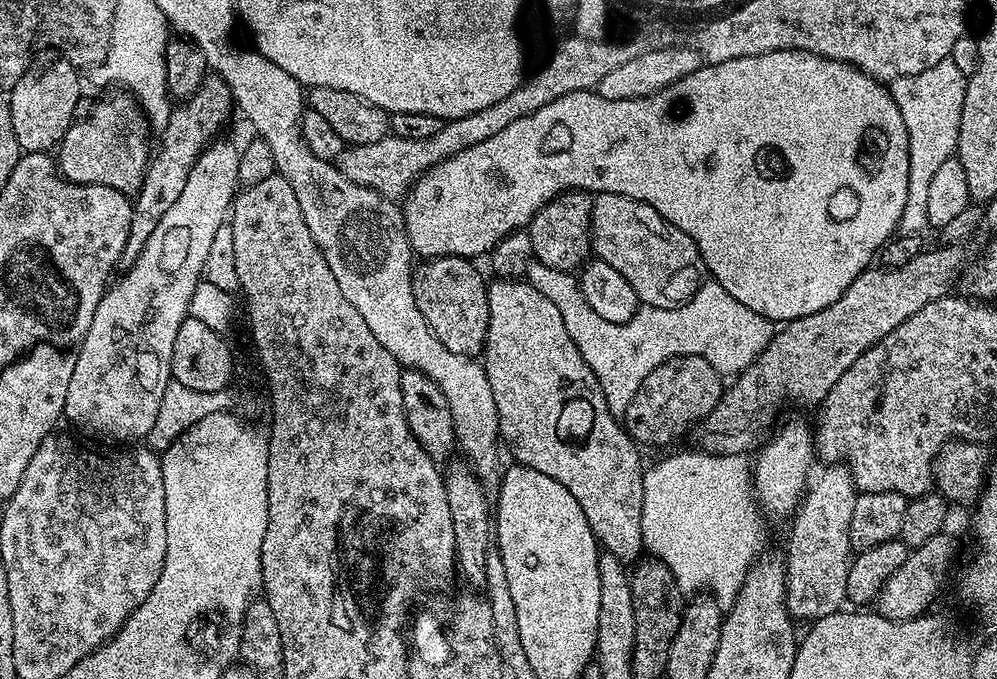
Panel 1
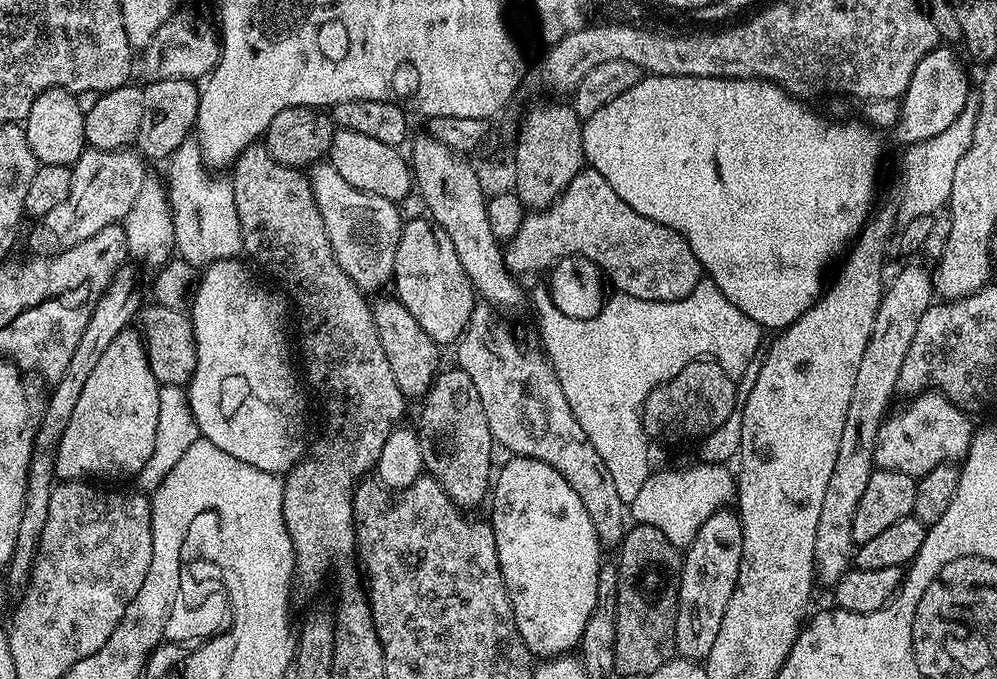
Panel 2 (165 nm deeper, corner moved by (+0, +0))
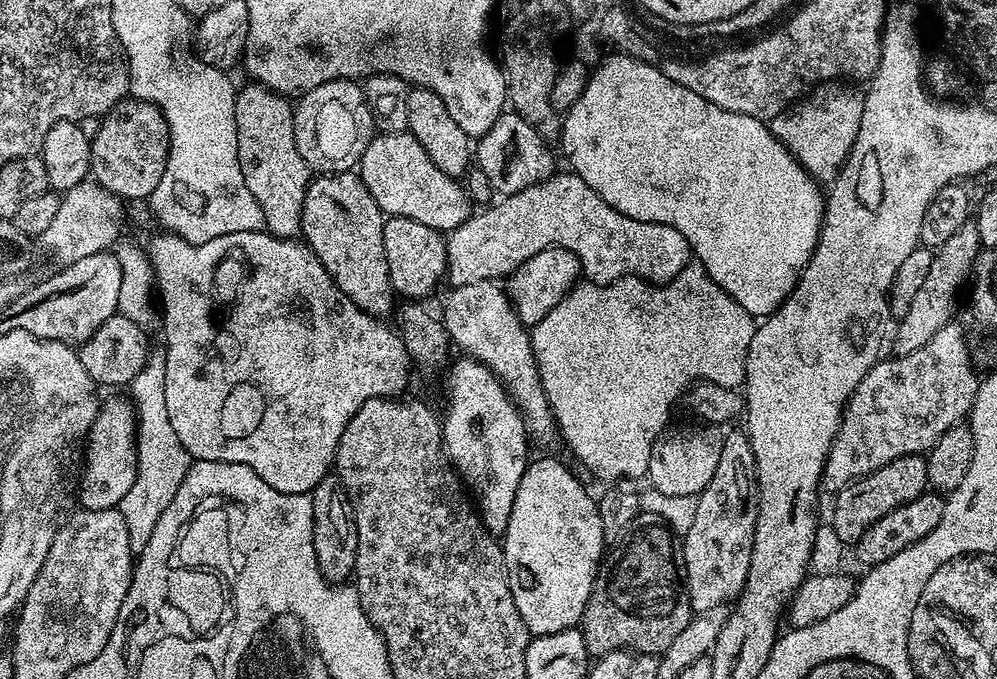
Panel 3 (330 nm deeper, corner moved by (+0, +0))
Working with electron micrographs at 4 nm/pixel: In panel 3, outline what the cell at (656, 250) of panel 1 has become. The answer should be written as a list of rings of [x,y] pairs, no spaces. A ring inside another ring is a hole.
[[[571,170],[557,171],[547,180],[538,182],[526,190],[518,190],[518,194],[503,197],[495,206],[485,207],[477,214],[469,215],[462,226],[447,233],[448,267],[446,280],[452,288],[473,284],[479,280],[495,280],[512,275],[522,262],[534,258],[547,248],[565,248],[580,259],[580,270],[583,279],[589,284],[613,284],[627,276],[637,276],[639,280],[647,280],[649,284],[669,284],[690,262],[690,249],[686,238],[674,230],[674,226],[666,226],[658,222],[638,222],[634,218],[626,218],[626,214],[618,214],[614,206],[602,202],[582,178],[578,178]]]

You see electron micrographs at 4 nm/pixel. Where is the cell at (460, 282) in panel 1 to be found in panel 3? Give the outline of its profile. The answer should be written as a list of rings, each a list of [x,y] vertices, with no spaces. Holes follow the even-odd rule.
[[[401,216],[387,217],[384,222],[384,253],[393,293],[400,295],[401,292],[408,300],[423,301],[424,296],[430,295],[439,286],[440,280],[442,284],[445,279],[448,267],[448,246],[445,237],[430,226],[422,226],[422,222],[414,222],[410,218]]]

